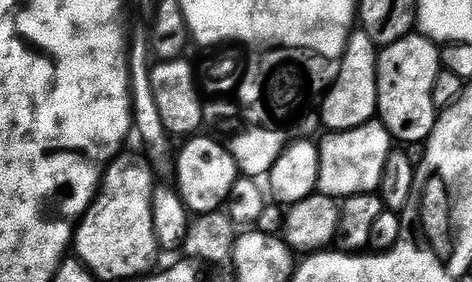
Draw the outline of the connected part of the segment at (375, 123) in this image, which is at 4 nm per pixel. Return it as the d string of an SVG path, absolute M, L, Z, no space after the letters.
M372 119L354 130L328 132L324 141L319 141L318 162L319 195L343 198L362 192L376 192L386 170L386 162L394 151L394 141L386 126L379 119Z

